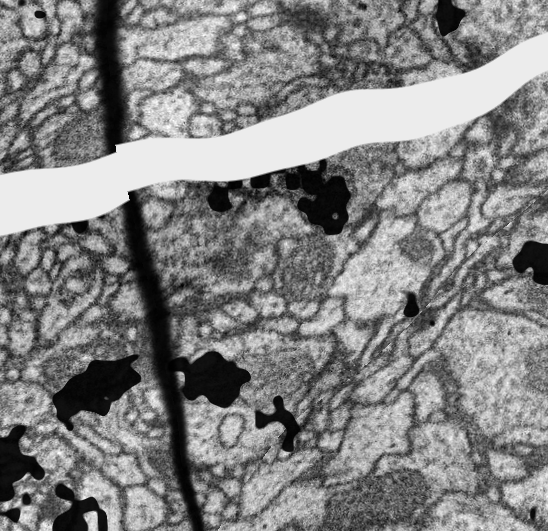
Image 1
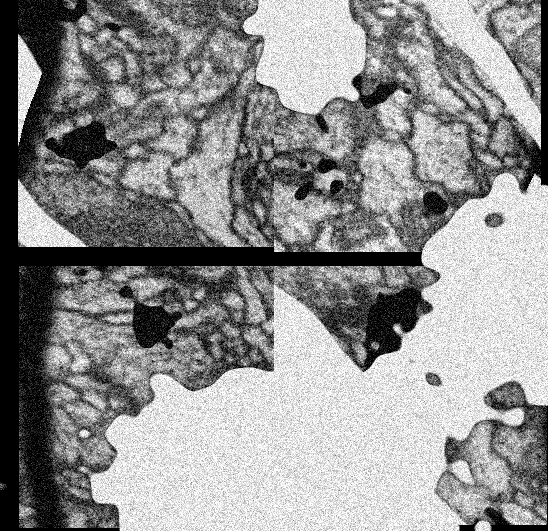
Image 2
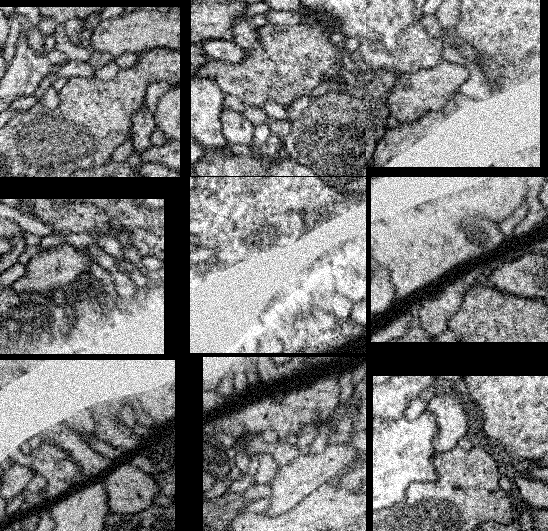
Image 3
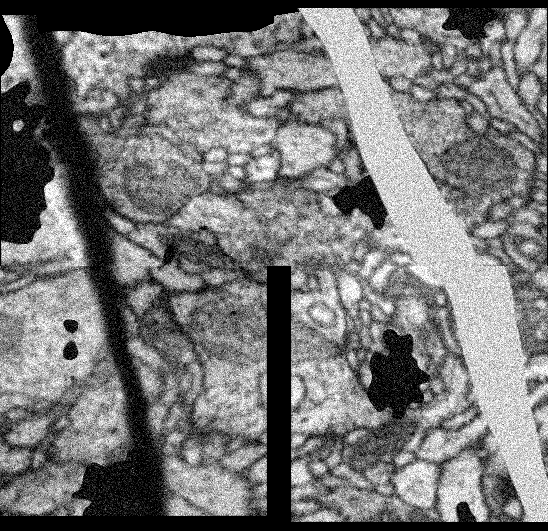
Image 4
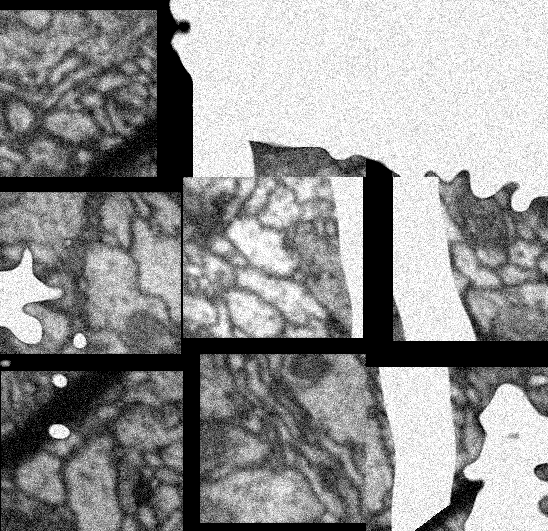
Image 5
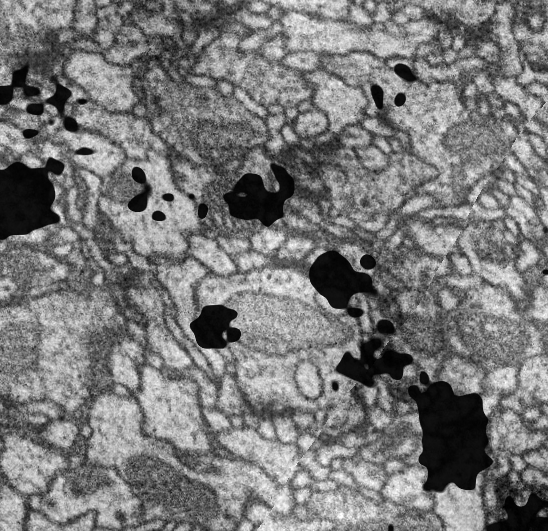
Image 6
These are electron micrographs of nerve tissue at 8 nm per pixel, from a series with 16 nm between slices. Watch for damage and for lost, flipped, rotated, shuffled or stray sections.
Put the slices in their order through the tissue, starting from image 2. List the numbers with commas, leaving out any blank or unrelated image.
2, 6, 5, 1, 4, 3

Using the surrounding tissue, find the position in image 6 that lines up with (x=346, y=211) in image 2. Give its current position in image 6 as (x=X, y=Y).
(x=76, y=463)

